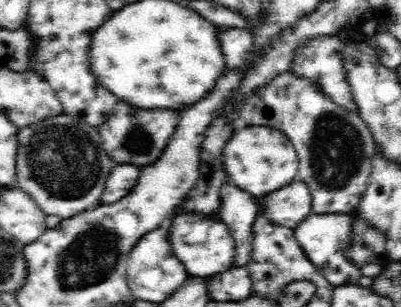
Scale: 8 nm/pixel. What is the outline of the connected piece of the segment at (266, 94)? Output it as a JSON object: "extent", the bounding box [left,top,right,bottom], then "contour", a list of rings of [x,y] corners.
{"extent":[229,70,376,214],"contour":[[[290,70],[276,75],[270,82],[268,82],[268,84],[261,86],[259,89],[256,89],[250,96],[247,96],[237,106],[237,109],[229,114],[229,123],[233,124],[233,127],[236,129],[241,129],[249,126],[267,126],[277,128],[290,139],[290,142],[296,149],[299,160],[297,168],[298,180],[305,182],[305,184],[308,184],[312,196],[312,214],[352,214],[356,212],[358,204],[360,204],[360,199],[362,199],[362,196],[364,196],[364,192],[366,192],[366,188],[368,188],[368,181],[370,181],[371,164],[376,150],[375,140],[373,139],[370,129],[368,128],[368,126],[366,126],[366,123],[362,120],[362,117],[360,117],[360,115],[348,110],[347,108],[344,108],[343,106],[340,106],[339,104],[336,104],[333,100],[330,100],[330,98],[323,94],[321,88],[315,83],[314,80],[296,76],[295,74],[292,74],[292,71]]]}

